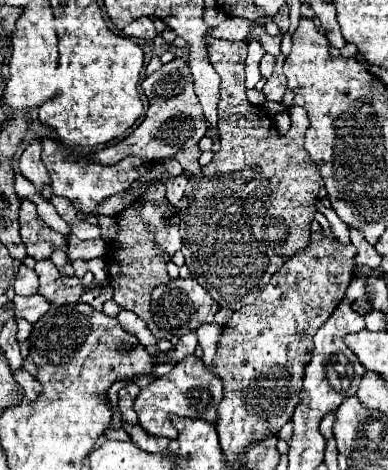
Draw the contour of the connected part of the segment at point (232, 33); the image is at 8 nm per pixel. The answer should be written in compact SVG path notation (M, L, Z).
M227 17L219 27L211 29L209 35L213 39L229 39L229 41L245 41L247 33L251 29L251 23L245 19L233 19Z

